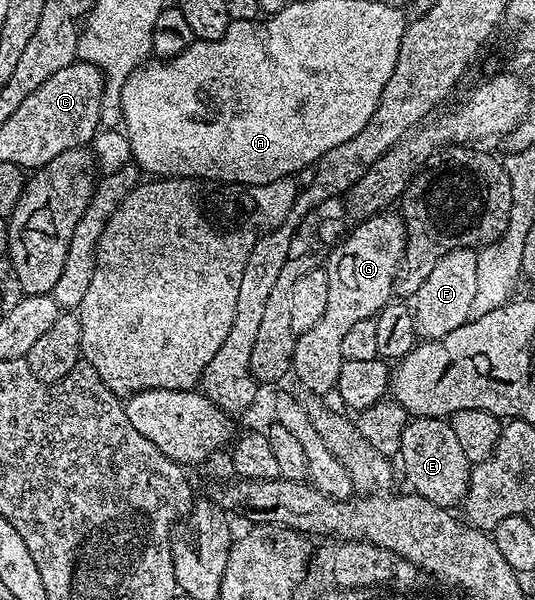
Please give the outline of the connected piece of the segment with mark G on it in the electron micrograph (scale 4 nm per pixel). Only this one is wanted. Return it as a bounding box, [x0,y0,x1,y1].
[291,211,405,395]

